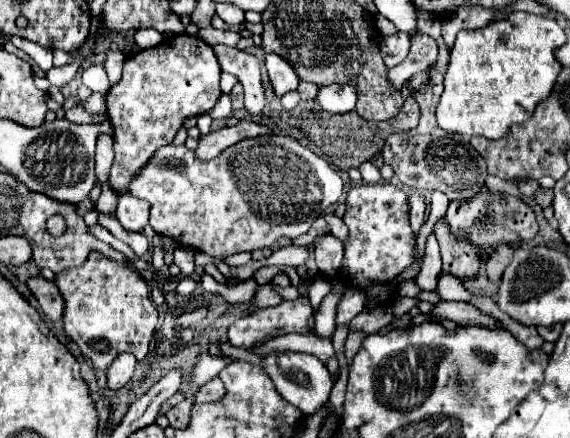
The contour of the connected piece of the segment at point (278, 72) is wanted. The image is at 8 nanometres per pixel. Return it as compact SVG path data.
M266 54L266 70L268 70L268 76L270 76L272 90L274 90L274 94L278 98L282 98L286 92L292 92L292 90L298 88L298 82L300 80L298 80L296 72L280 56Z

